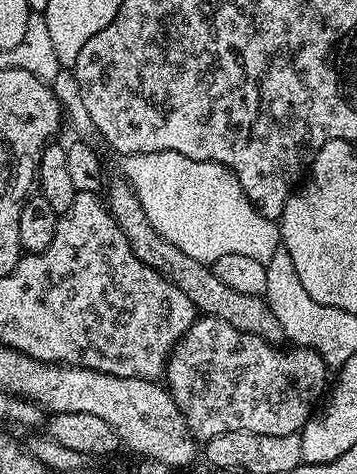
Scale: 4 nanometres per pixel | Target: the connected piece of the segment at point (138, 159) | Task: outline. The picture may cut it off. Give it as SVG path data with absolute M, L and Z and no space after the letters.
M175 151L124 155L120 162L121 178L127 179L132 185L152 229L156 229L160 237L172 241L172 245L176 245L180 253L188 253L188 257L196 257L196 261L207 265L232 253L240 253L240 257L256 257L256 261L266 264L280 246L279 224L261 215L250 204L248 197L242 192L240 181L236 181L236 177L220 164L189 159Z

